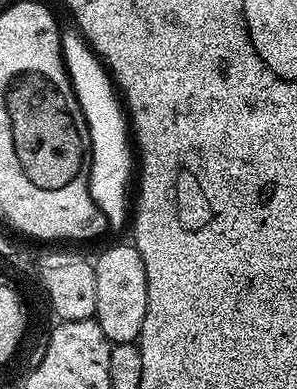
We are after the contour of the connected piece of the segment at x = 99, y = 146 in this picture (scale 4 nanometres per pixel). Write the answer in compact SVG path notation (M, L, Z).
M63 35L62 53L76 93L78 104L88 125L90 143L90 169L88 183L96 207L104 214L109 227L120 226L124 217L130 214L130 194L128 198L128 177L134 174L134 150L130 145L130 126L122 109L121 99L114 89L114 83L99 58L87 45L76 38Z

